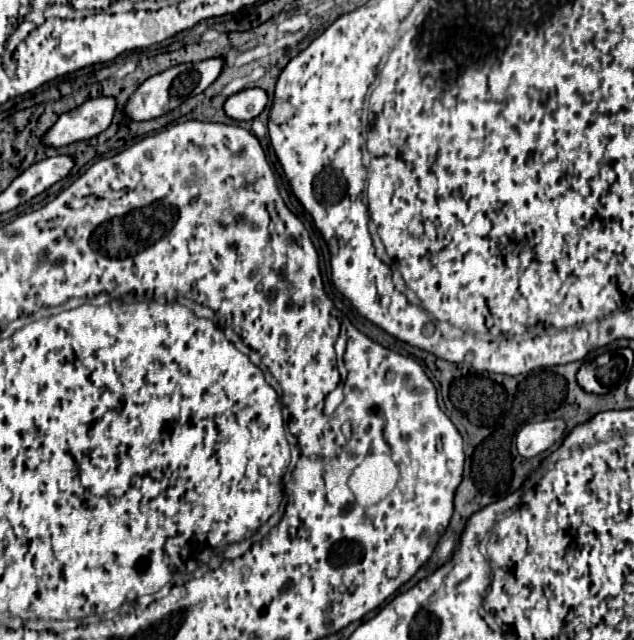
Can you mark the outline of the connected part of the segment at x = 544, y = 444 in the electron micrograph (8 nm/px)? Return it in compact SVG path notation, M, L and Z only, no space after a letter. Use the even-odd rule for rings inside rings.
M544 419L542 421L529 421L518 432L516 444L518 452L524 458L532 458L544 450L548 450L556 440L564 434L564 422L561 419Z

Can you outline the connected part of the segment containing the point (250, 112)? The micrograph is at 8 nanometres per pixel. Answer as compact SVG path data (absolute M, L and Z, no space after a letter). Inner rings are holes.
M246 88L238 94L232 94L224 110L234 120L254 120L268 104L268 94L262 88Z

